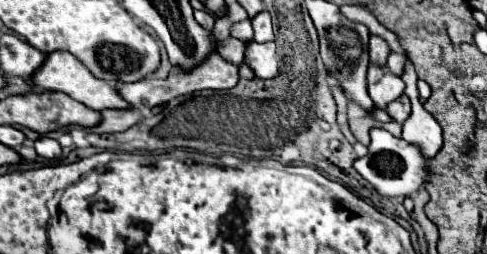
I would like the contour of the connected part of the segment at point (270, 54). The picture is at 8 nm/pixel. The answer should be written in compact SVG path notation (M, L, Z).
M250 42L245 50L245 61L260 79L272 79L278 75L278 59L274 43Z

